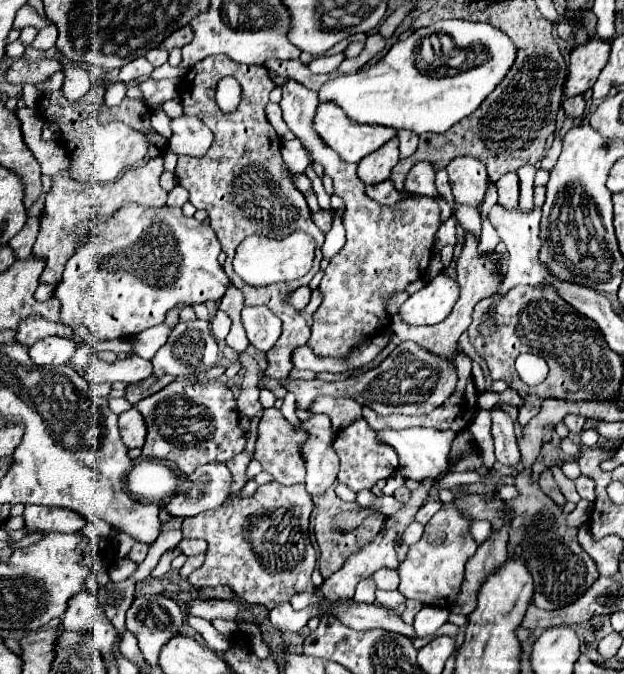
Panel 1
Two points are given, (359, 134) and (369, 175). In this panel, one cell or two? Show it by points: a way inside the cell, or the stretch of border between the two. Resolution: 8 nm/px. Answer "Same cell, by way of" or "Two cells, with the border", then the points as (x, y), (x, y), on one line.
Two cells, with the border (357, 164), (360, 162), (360, 159), (367, 158), (368, 155), (380, 150), (384, 143), (397, 137)

